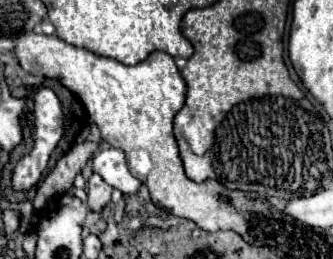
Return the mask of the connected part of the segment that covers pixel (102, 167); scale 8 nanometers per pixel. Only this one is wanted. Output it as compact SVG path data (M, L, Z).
M108 148L93 159L93 172L98 172L112 188L118 188L124 196L136 196L142 182L134 178L124 160L124 152L118 148Z

